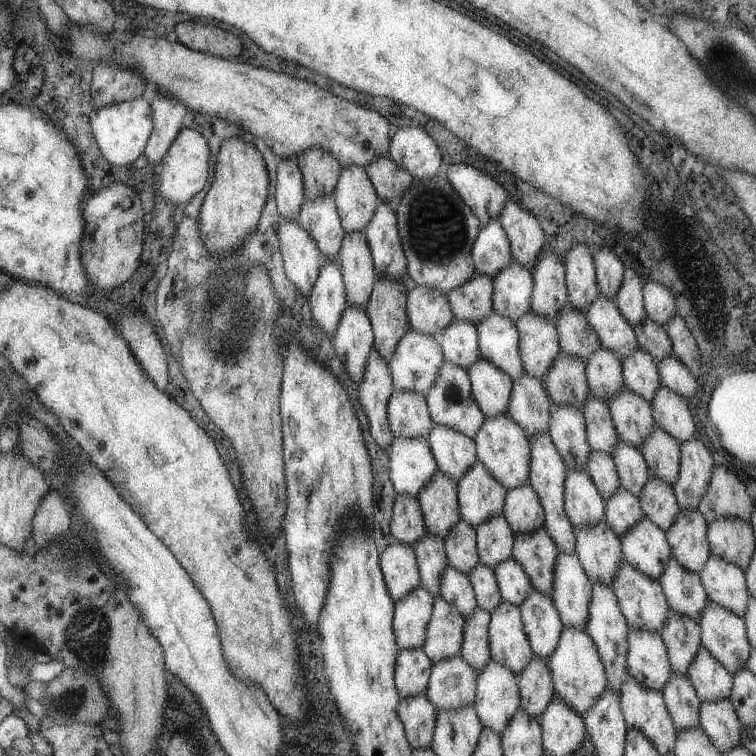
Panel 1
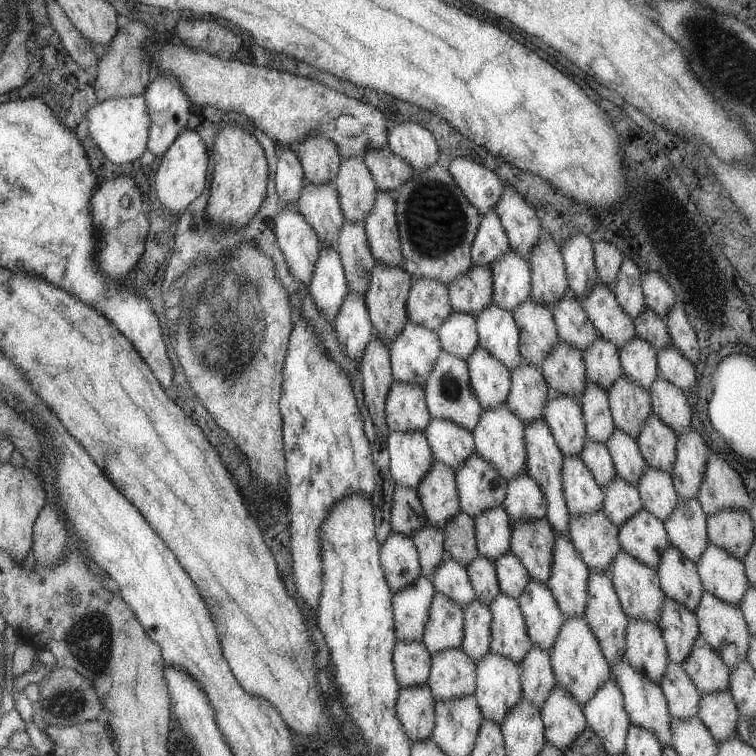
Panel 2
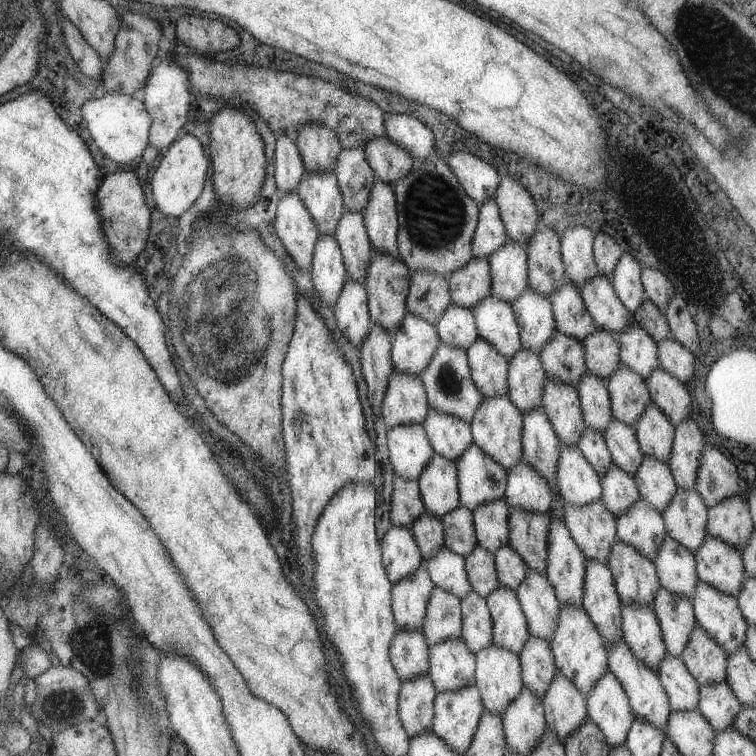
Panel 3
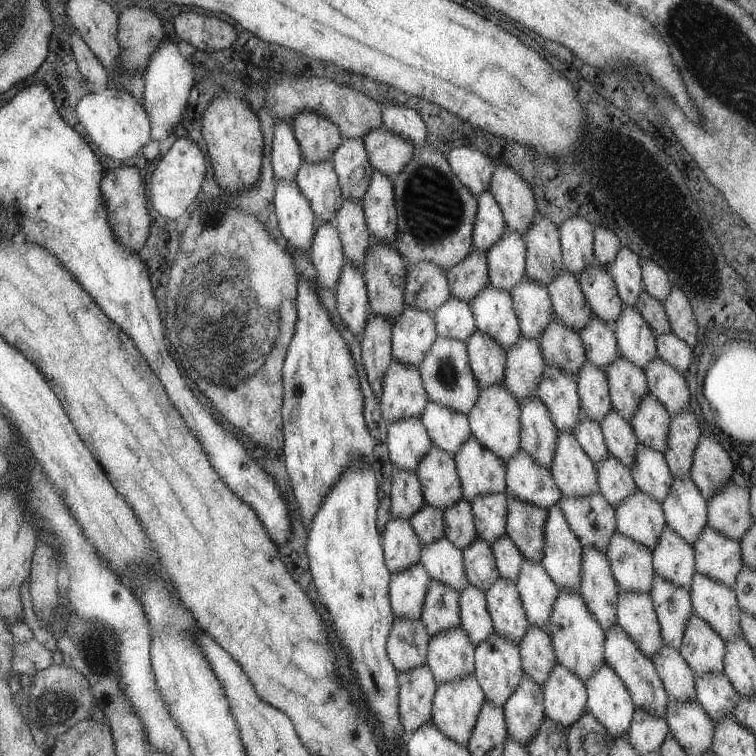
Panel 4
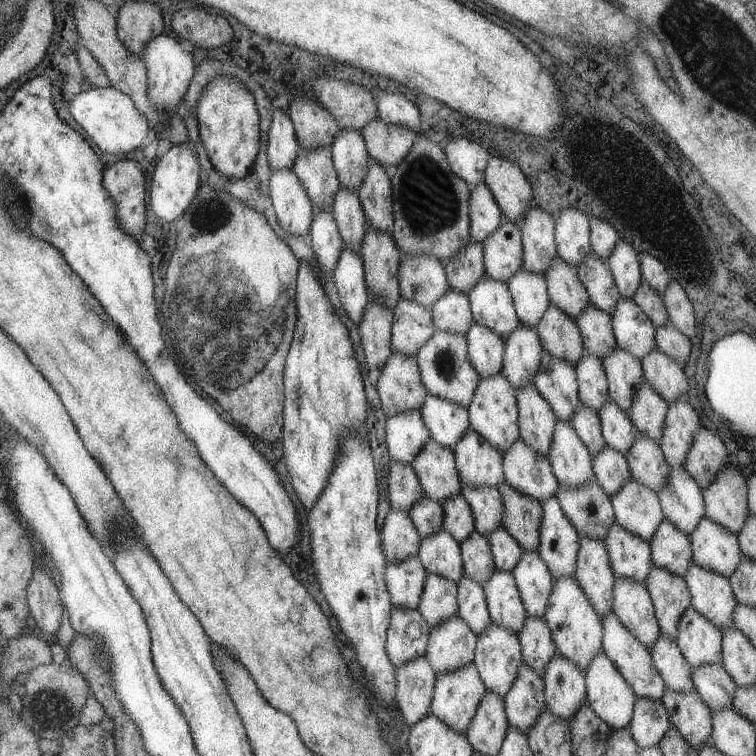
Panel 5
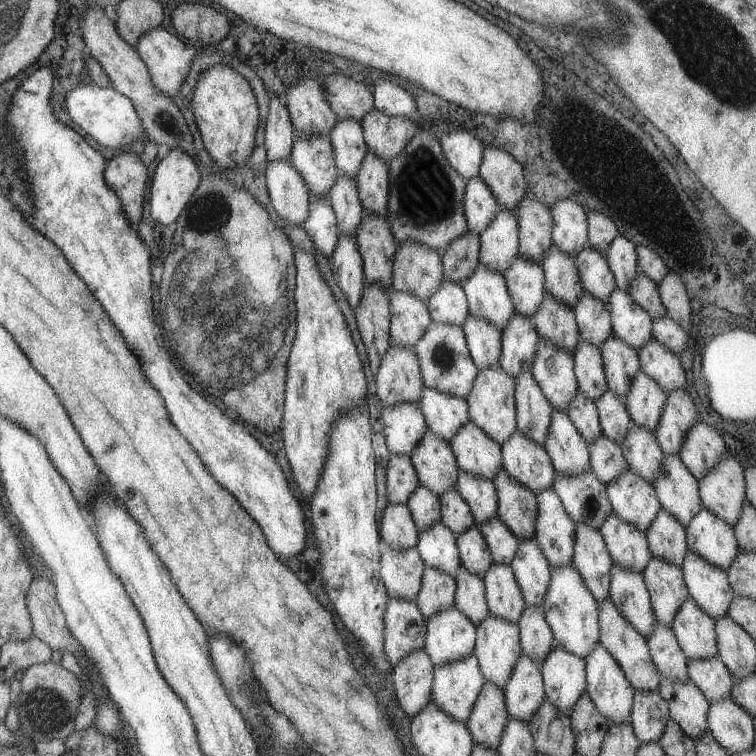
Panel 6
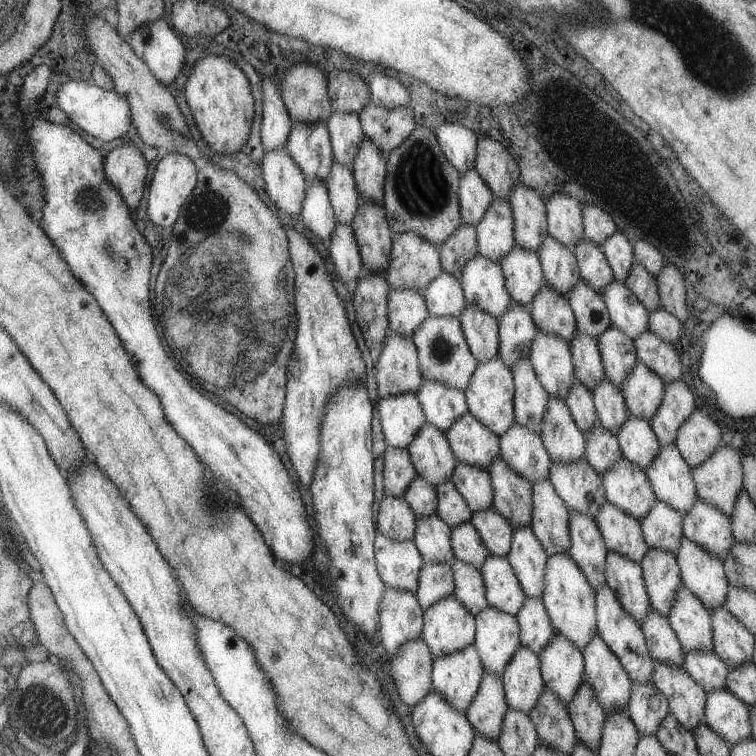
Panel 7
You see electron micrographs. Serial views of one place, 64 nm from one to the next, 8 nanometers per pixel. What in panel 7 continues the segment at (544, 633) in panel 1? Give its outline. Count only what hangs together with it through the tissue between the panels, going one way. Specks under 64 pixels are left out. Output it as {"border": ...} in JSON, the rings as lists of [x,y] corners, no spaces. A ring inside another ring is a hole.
{"border":[[[529,527],[512,529],[511,542],[506,559],[524,596],[540,599],[544,589],[546,552]]]}

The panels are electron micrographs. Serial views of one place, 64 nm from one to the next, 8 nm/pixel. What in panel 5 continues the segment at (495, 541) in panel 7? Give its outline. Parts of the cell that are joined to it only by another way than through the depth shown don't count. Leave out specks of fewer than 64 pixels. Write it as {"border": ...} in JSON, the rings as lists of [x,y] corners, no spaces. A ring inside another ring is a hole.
{"border":[[[501,526],[485,535],[497,571],[511,573],[519,562],[522,548],[514,538]]]}

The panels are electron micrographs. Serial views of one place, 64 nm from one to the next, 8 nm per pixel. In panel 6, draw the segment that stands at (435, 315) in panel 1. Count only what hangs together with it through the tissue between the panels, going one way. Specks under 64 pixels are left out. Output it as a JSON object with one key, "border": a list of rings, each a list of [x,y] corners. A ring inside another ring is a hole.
{"border":[[[417,243],[397,244],[392,264],[393,291],[410,294],[425,304],[444,280],[437,251]]]}

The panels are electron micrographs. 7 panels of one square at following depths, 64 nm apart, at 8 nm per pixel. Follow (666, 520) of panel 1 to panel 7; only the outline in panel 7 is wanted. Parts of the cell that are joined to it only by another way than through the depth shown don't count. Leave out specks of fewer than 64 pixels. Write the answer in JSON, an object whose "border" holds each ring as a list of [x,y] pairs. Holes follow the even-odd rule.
{"border":[[[631,414],[620,425],[616,432],[616,439],[622,457],[644,473],[660,449],[660,444],[651,425],[647,421],[631,416]]]}

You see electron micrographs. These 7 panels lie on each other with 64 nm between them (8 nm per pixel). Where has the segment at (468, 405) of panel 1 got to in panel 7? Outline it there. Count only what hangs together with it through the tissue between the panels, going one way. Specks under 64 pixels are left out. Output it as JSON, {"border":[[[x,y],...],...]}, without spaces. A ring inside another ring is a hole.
{"border":[[[427,316],[411,336],[418,354],[418,366],[423,380],[435,381],[450,389],[467,388],[472,372],[478,365],[468,349],[460,322],[455,317]]]}

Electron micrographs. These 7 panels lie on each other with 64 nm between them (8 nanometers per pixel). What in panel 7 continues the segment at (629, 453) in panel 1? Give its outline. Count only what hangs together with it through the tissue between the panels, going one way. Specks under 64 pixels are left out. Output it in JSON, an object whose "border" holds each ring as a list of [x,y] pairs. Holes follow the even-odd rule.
{"border":[[[606,378],[595,386],[591,394],[598,423],[616,436],[620,425],[629,416],[622,394]]]}

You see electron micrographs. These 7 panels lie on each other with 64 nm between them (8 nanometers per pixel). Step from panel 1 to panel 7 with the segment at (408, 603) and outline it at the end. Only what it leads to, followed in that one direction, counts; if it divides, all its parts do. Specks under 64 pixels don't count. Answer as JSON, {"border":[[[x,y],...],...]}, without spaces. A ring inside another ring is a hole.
{"border":[[[378,532],[374,540],[374,557],[378,575],[386,587],[414,594],[424,558],[412,540],[392,541]]]}

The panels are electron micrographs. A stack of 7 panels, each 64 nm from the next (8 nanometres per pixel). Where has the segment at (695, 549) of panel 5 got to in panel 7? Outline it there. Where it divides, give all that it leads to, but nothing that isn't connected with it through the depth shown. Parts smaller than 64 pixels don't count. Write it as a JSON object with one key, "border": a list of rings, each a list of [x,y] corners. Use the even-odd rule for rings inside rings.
{"border":[[[701,499],[682,516],[682,536],[723,564],[734,541],[729,517]]]}

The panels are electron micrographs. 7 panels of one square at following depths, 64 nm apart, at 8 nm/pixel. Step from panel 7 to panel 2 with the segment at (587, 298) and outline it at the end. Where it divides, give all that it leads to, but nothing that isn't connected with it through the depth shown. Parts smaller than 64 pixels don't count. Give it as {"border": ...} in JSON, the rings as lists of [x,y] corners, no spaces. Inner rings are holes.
{"border":[[[597,338],[582,352],[582,357],[587,382],[602,388],[606,393],[622,375],[618,350],[612,342]]]}

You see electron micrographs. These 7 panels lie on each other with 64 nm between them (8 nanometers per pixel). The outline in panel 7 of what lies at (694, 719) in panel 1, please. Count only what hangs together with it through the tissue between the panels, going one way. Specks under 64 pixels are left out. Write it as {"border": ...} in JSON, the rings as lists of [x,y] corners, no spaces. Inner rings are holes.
{"border":[[[650,608],[639,626],[652,660],[681,669],[685,652],[674,630],[671,630],[669,621]]]}

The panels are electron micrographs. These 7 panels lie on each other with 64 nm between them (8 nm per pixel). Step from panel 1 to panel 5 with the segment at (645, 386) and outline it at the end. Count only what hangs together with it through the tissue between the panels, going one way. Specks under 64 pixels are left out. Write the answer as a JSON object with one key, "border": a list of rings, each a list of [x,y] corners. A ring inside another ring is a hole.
{"border":[[[620,296],[611,314],[611,320],[616,346],[639,362],[656,348],[656,330],[653,324],[631,299]]]}

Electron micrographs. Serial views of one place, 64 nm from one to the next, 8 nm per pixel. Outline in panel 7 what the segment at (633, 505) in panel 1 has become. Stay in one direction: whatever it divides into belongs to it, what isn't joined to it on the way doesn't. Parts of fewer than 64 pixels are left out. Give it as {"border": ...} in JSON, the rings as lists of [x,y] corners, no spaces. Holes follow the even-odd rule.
{"border":[[[597,423],[595,427],[583,433],[585,437],[584,459],[601,477],[610,471],[622,454],[618,440],[605,427]]]}

